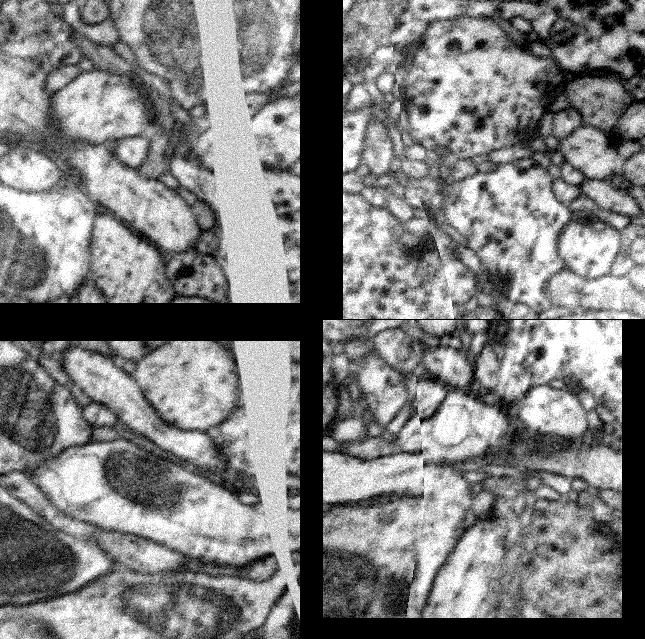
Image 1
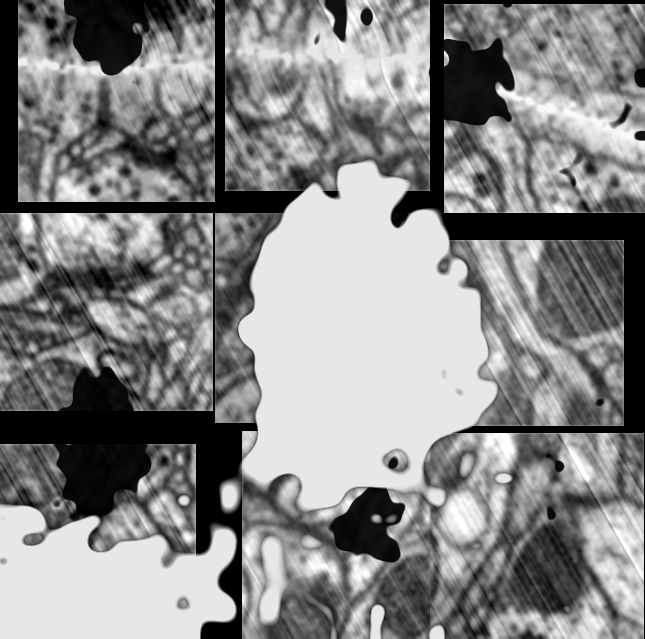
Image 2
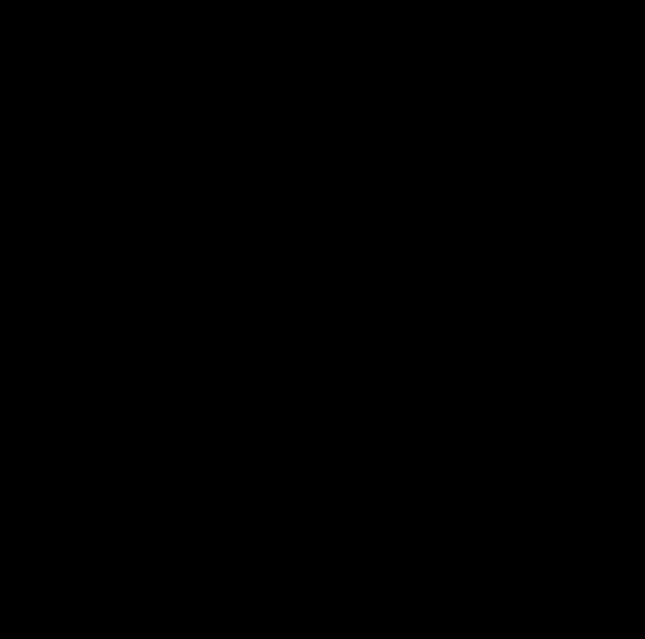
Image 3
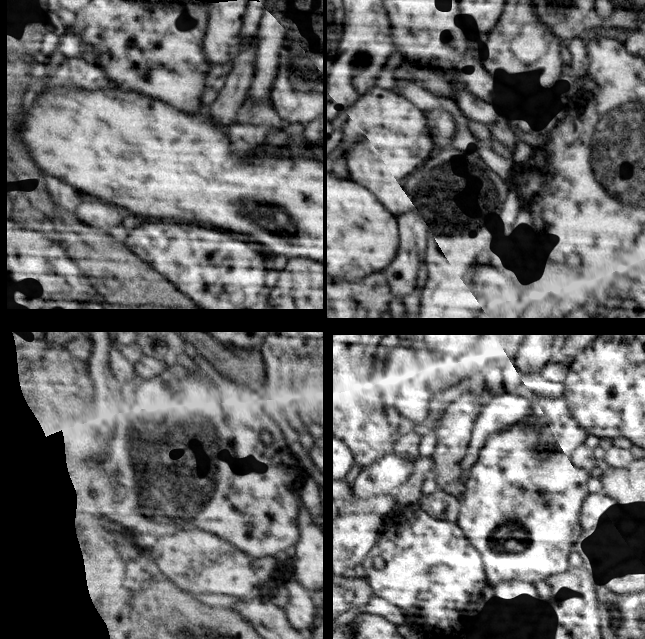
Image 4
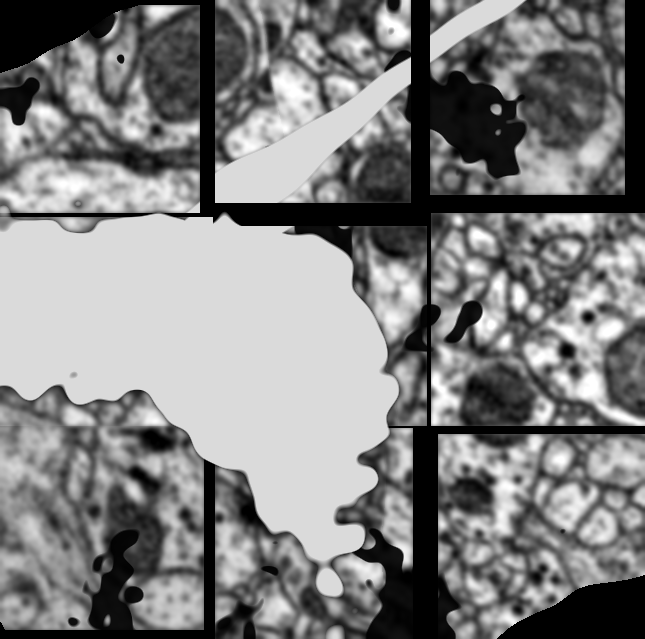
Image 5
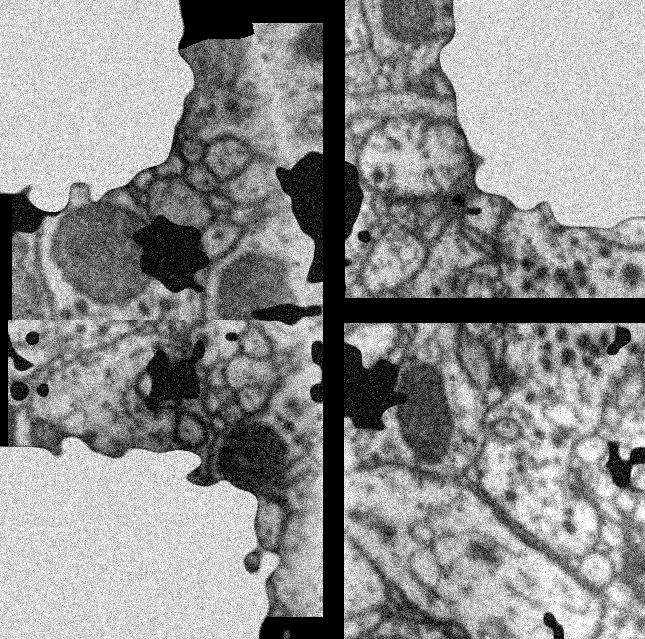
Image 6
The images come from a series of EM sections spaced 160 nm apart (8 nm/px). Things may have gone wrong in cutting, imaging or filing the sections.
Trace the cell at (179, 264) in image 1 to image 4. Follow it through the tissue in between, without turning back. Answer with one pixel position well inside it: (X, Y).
(412, 229)

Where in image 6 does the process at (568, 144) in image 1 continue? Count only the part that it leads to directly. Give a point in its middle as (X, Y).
(260, 178)

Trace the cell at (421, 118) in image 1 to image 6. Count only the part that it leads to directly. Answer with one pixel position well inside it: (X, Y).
(115, 292)

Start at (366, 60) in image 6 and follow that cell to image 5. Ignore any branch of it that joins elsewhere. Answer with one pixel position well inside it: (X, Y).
(484, 584)

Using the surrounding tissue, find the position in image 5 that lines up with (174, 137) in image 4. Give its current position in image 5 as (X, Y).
(70, 196)

